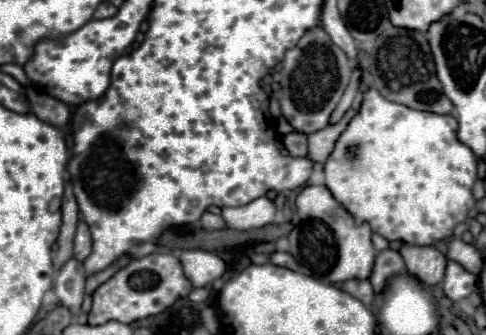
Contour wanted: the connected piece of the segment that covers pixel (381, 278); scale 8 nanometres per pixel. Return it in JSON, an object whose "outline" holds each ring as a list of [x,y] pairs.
{"outline":[[[381,250],[375,256],[373,274],[369,278],[369,282],[373,284],[375,294],[381,294],[385,290],[387,280],[391,276],[397,276],[397,274],[403,274],[403,272],[405,272],[405,264],[403,264],[399,252],[395,252],[395,250]]]}

